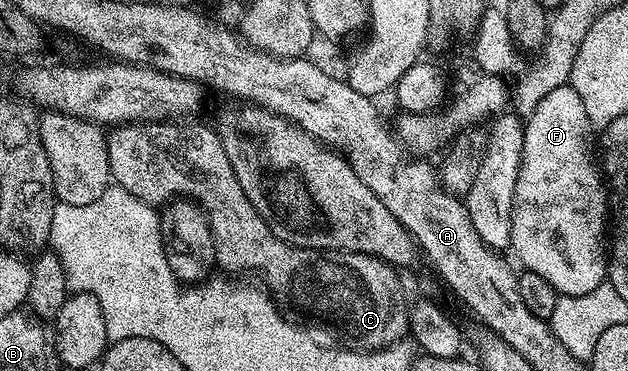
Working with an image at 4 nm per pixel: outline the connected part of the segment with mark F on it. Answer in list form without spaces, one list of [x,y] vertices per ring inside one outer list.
[[[570,84],[555,87],[551,95],[547,95],[535,107],[535,111],[524,122],[525,138],[523,139],[522,163],[515,183],[514,207],[511,215],[511,252],[522,261],[524,268],[535,275],[543,275],[551,287],[557,289],[558,294],[570,297],[571,295],[587,295],[587,291],[595,291],[595,287],[606,284],[607,281],[607,214],[609,213],[609,195],[607,182],[599,168],[598,158],[595,156],[595,130],[589,124],[587,111],[583,108],[583,99]]]

